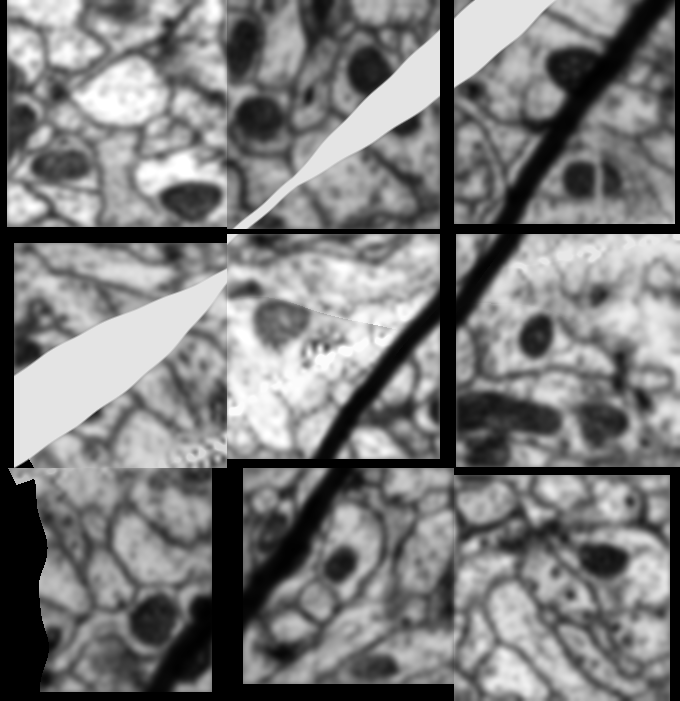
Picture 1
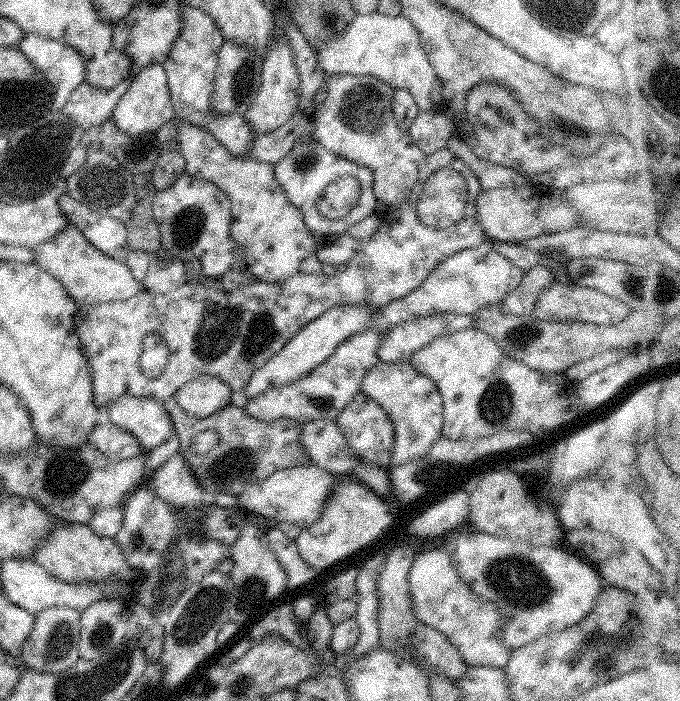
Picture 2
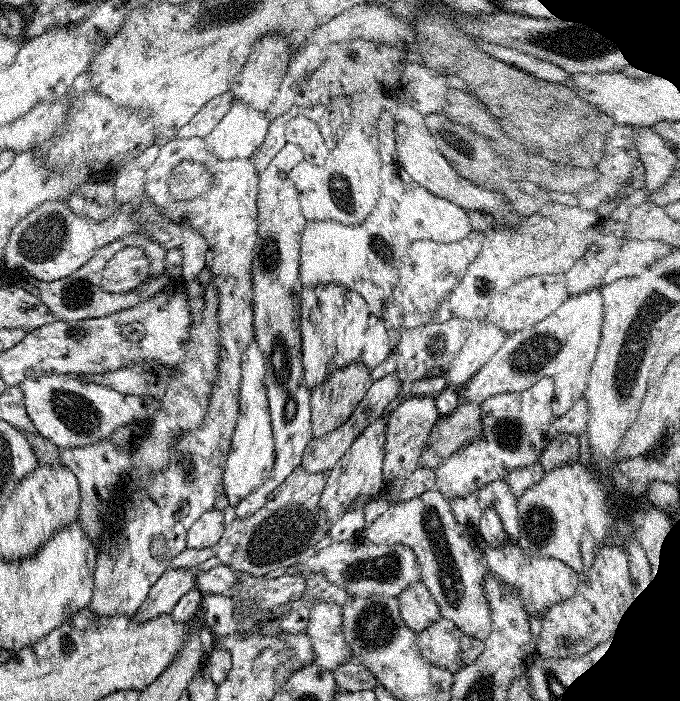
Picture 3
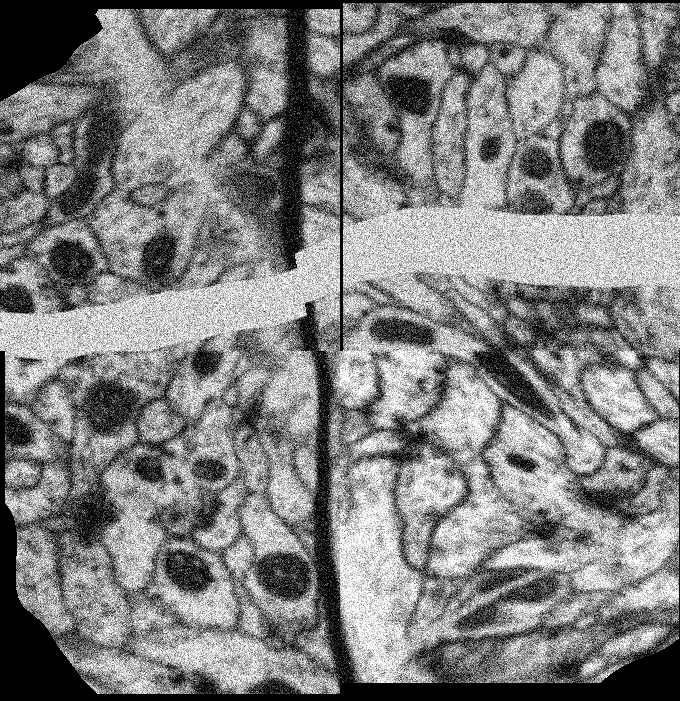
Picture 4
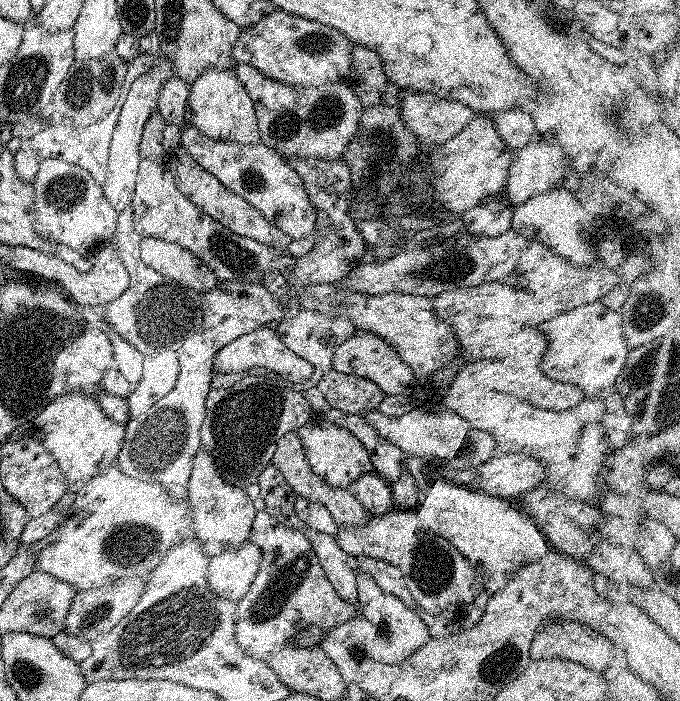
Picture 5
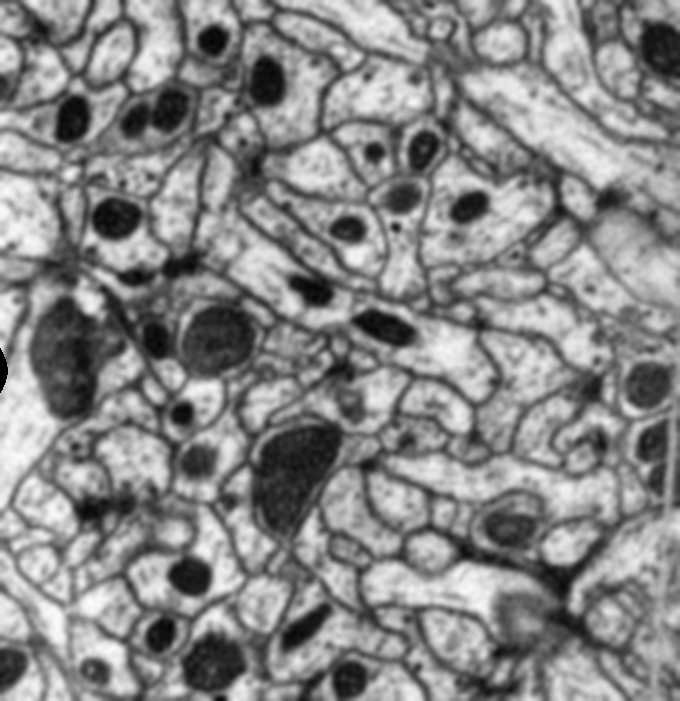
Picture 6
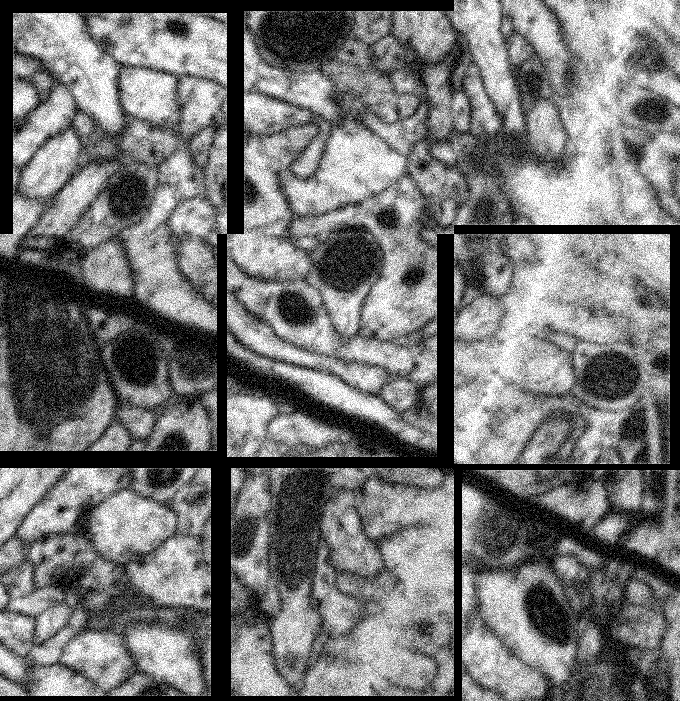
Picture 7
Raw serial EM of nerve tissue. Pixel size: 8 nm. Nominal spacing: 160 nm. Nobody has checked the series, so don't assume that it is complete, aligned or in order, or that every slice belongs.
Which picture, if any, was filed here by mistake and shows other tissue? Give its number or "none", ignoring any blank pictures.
none

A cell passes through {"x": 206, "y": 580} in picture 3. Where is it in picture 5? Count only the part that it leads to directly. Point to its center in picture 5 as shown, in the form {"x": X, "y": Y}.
{"x": 131, "y": 363}

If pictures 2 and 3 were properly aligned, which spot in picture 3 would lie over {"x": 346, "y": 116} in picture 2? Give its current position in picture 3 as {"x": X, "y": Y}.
{"x": 55, "y": 255}

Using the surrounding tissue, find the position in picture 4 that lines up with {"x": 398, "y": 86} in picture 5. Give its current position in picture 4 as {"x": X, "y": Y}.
{"x": 612, "y": 297}

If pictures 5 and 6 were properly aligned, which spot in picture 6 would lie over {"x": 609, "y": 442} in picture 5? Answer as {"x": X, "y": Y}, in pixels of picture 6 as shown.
{"x": 634, "y": 514}

